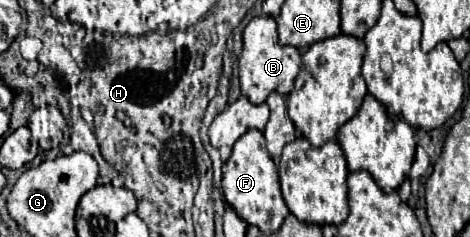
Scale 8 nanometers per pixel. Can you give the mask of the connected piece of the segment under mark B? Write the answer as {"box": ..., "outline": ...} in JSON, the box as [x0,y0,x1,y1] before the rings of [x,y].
{"box":[238,16,302,104],"outline":[[[260,16],[250,20],[250,24],[244,28],[244,50],[238,60],[238,68],[240,68],[240,90],[252,104],[264,104],[272,92],[288,96],[294,86],[294,78],[300,70],[300,64],[302,64],[300,52],[296,48],[278,44],[274,18]]]}

